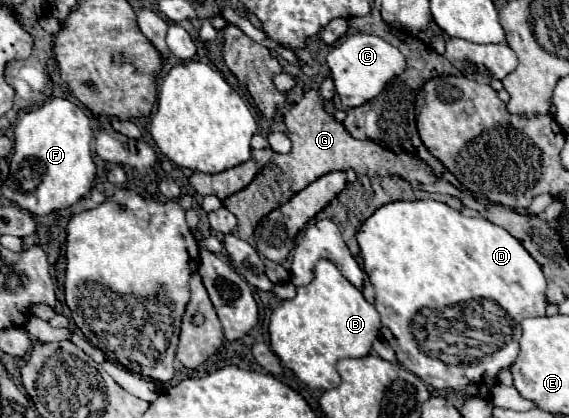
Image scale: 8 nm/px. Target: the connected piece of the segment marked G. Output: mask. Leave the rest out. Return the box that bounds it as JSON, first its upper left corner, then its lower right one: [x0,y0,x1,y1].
[222,90,437,244]

